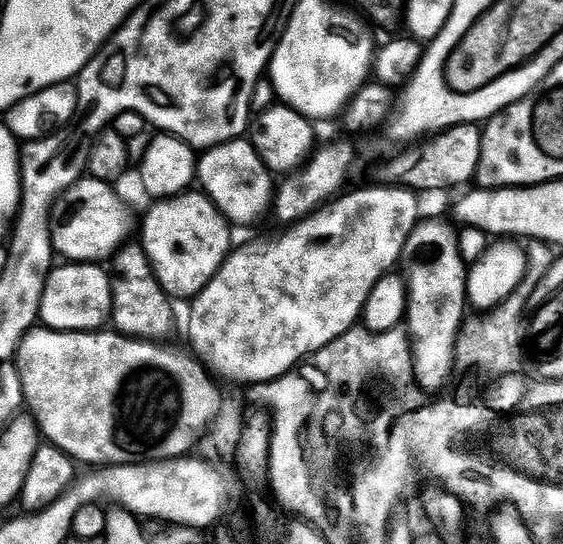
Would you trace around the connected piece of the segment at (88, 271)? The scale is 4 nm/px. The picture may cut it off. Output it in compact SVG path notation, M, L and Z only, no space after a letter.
M65 262L45 279L41 295L40 323L56 332L91 332L106 327L113 310L113 282L97 262Z

